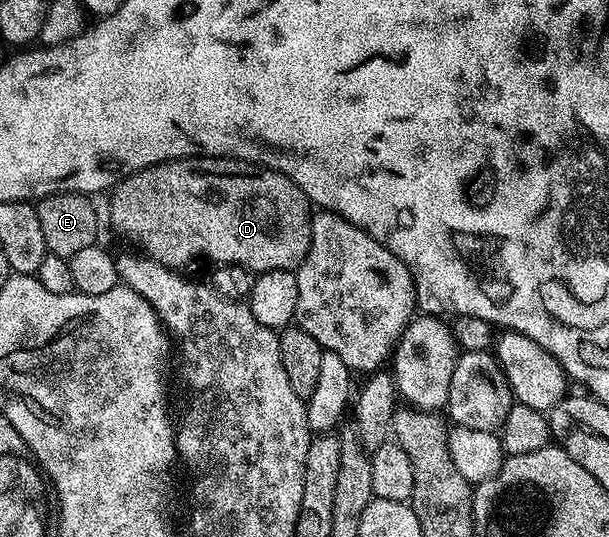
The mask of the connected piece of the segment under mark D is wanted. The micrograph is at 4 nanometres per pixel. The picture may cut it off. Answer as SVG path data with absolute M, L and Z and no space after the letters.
M191 157L153 163L142 171L125 176L109 192L108 213L118 213L118 219L132 219L132 233L142 235L144 245L137 247L147 259L169 269L190 267L203 259L209 265L243 267L255 273L264 271L294 271L304 261L310 248L312 204L294 180L272 167L246 163L229 157Z

